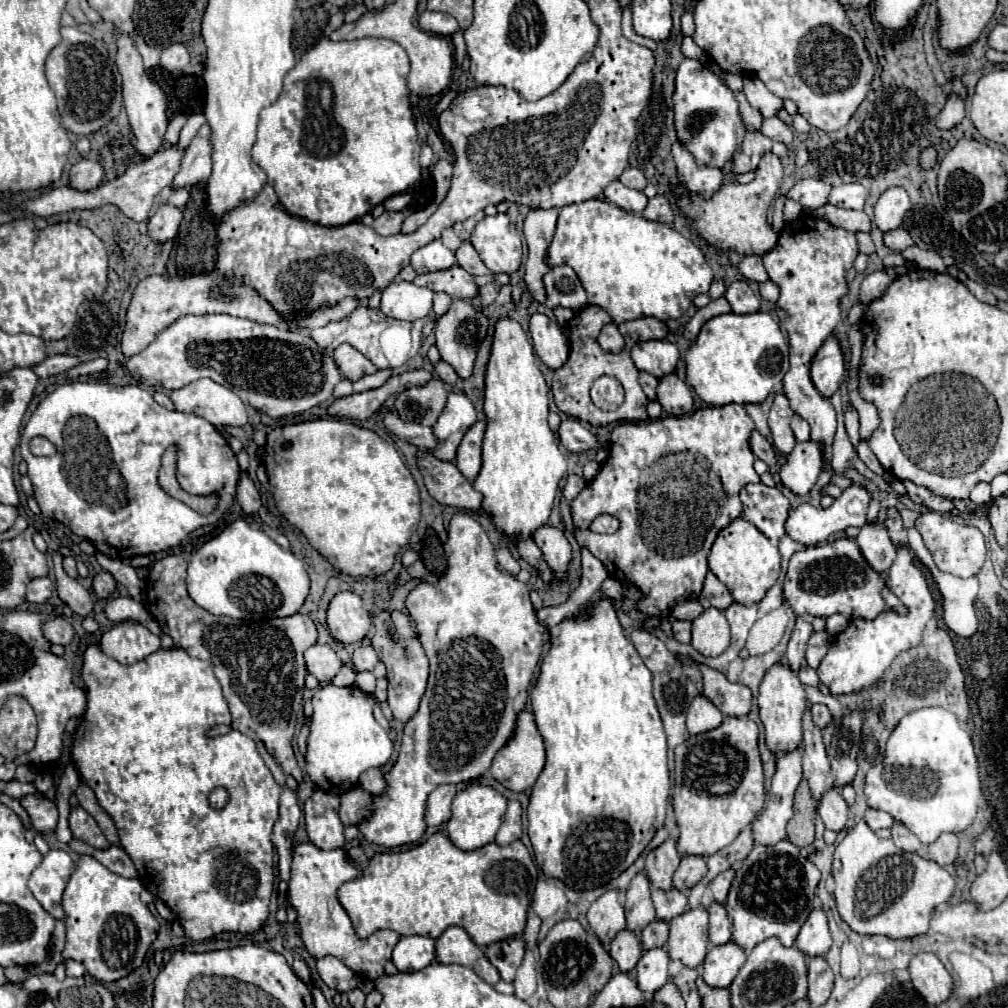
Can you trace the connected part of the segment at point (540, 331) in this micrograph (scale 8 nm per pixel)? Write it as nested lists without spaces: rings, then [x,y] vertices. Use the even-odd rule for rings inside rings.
[[[532,314],[530,316],[530,336],[536,356],[548,366],[548,368],[560,368],[564,360],[568,360],[568,342],[562,334],[562,328],[556,320],[548,318],[546,314]]]

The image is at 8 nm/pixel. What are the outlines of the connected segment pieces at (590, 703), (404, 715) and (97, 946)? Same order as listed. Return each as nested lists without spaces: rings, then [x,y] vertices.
[[[612,598],[590,600],[574,616],[550,628],[550,650],[542,660],[530,700],[546,744],[546,766],[532,786],[528,806],[528,836],[536,862],[568,888],[604,886],[640,856],[664,824],[670,796],[666,734],[652,696],[652,672],[624,636]]]
[[[372,610],[372,646],[376,648],[376,654],[386,664],[386,678],[388,678],[388,706],[392,708],[392,714],[400,722],[408,722],[424,696],[426,680],[428,680],[428,658],[420,646],[418,634],[414,632],[414,626],[410,622],[410,616],[402,612],[390,612],[390,610]]]
[[[82,856],[64,890],[66,948],[62,956],[82,962],[86,974],[100,982],[114,982],[136,970],[158,932],[158,920],[140,902],[140,892],[140,880],[112,874],[96,858]]]

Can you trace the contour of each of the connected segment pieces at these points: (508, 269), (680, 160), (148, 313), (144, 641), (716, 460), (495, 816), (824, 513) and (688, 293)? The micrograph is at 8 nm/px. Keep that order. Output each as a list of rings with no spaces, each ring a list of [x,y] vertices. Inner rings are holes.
[[[506,214],[484,216],[470,238],[472,246],[494,274],[512,274],[522,260],[522,240]]]
[[[680,140],[674,142],[672,156],[676,162],[678,178],[682,180],[688,192],[700,192],[704,194],[704,198],[710,198],[722,186],[724,182],[722,170],[720,168],[700,168],[692,152],[688,152],[684,144],[680,144]]]
[[[216,272],[212,274],[186,274],[186,276],[150,276],[144,278],[132,298],[126,316],[126,330],[122,338],[122,354],[126,358],[142,352],[164,328],[172,326],[180,316],[186,314],[230,314],[248,318],[262,324],[282,324],[282,318],[272,310],[272,306],[258,296],[258,292],[242,286],[238,280],[222,278]]]
[[[126,620],[102,634],[100,650],[120,664],[134,664],[160,650],[160,638],[146,626]]]
[[[724,404],[724,406],[708,406],[708,408],[702,408],[702,410],[696,410],[692,414],[686,414],[686,416],[670,416],[670,418],[664,418],[664,420],[650,420],[648,424],[618,424],[614,430],[612,430],[612,436],[610,436],[610,454],[606,458],[606,462],[602,464],[598,476],[572,500],[572,520],[574,520],[574,534],[576,534],[576,540],[582,548],[588,548],[608,570],[610,578],[614,580],[622,580],[622,582],[630,582],[630,584],[636,584],[642,592],[644,592],[644,600],[638,602],[638,610],[648,614],[648,616],[668,616],[672,612],[672,608],[680,602],[680,600],[686,600],[686,598],[698,598],[698,594],[702,592],[702,584],[704,584],[704,578],[708,574],[708,564],[706,564],[706,558],[708,558],[708,552],[718,536],[718,532],[722,528],[726,528],[732,520],[740,518],[742,516],[742,504],[738,500],[738,492],[744,484],[748,482],[758,482],[760,476],[756,474],[754,470],[754,454],[752,454],[752,448],[750,448],[750,434],[754,430],[754,422],[752,418],[746,414],[744,406],[742,404]],[[600,514],[610,514],[610,516],[616,516],[620,520],[620,528],[614,532],[614,534],[594,534],[590,530],[590,524],[596,516]]]
[[[472,782],[464,790],[460,790],[452,800],[452,818],[448,822],[450,840],[462,850],[476,850],[494,842],[494,836],[506,812],[506,802],[508,800],[502,792],[498,792],[494,786],[486,786],[480,782]]]
[[[852,484],[848,486],[830,508],[814,508],[810,504],[802,504],[796,510],[790,512],[788,522],[786,522],[786,532],[790,538],[804,546],[814,546],[820,542],[826,542],[828,536],[842,532],[848,526],[864,526],[866,524],[866,510],[872,500],[872,494],[862,486],[862,484]]]
[[[598,198],[560,208],[556,232],[546,252],[546,264],[572,266],[588,294],[588,304],[604,308],[616,324],[646,316],[656,316],[658,320],[680,318],[690,308],[692,300],[698,294],[706,294],[712,284],[710,266],[706,264],[702,252],[688,238],[666,224],[650,222]]]

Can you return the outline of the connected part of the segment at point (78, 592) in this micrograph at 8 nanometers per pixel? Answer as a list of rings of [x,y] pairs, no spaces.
[[[48,550],[48,554],[52,556],[54,562],[54,572],[56,572],[56,580],[58,580],[58,596],[62,602],[66,602],[72,612],[80,614],[80,616],[88,616],[94,608],[94,602],[88,594],[88,590],[74,578],[70,578],[64,570],[62,570],[62,554],[56,550]]]

